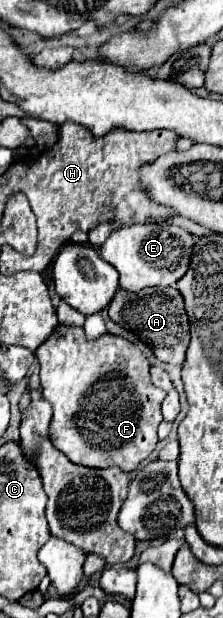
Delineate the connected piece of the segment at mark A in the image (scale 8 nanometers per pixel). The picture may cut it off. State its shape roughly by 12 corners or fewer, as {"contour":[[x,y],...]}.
{"contour":[[119,290],[109,318],[157,360],[183,364],[191,340],[181,292]]}

